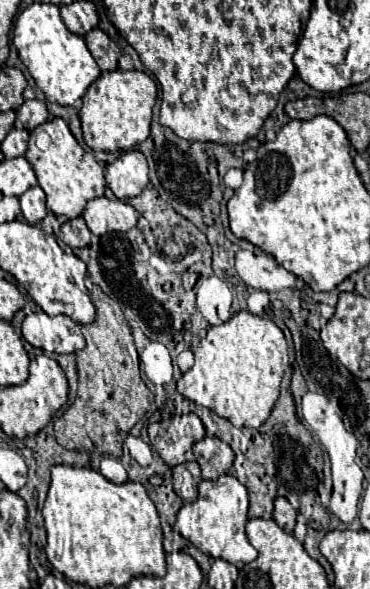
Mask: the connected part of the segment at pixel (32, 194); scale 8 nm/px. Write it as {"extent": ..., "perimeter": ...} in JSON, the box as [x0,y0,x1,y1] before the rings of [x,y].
{"extent":[21,185,47,225],"perimeter":[[[37,185],[37,187],[31,187],[27,189],[23,195],[21,195],[21,211],[23,211],[23,217],[35,225],[39,221],[45,219],[47,215],[47,207],[45,207],[45,191]]]}

